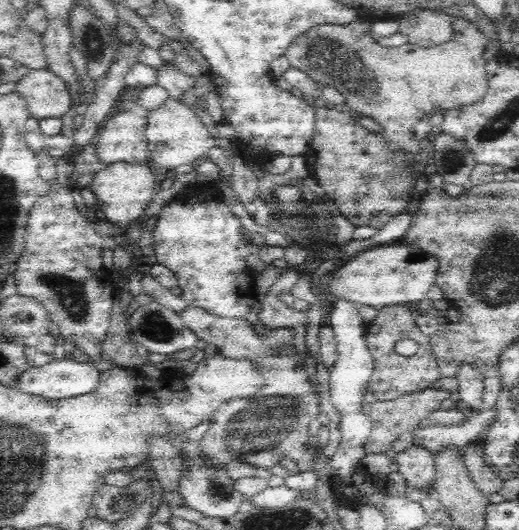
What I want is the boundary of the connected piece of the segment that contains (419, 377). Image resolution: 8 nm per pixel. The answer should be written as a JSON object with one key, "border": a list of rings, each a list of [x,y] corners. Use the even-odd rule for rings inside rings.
{"border":[[[395,305],[390,307],[382,307],[376,310],[376,316],[366,325],[365,341],[369,351],[371,352],[374,365],[374,374],[372,380],[368,384],[369,390],[376,395],[380,401],[390,401],[407,394],[422,392],[428,388],[433,388],[438,384],[438,380],[443,376],[440,374],[435,354],[431,351],[430,339],[418,327],[416,323],[416,313],[412,313],[408,306]],[[404,337],[413,338],[418,344],[417,352],[412,356],[399,355],[394,351],[394,346],[398,340]]]}

